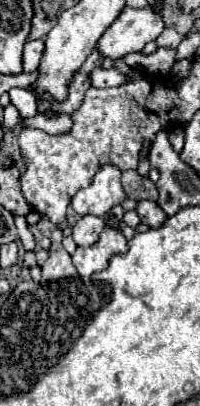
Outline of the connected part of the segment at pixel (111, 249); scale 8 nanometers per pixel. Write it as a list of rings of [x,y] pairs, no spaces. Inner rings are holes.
[[[105,227],[101,233],[101,239],[91,247],[78,247],[73,253],[73,265],[77,267],[79,275],[91,275],[97,271],[103,271],[109,265],[109,259],[117,253],[125,253],[129,249],[127,239],[119,229]]]

